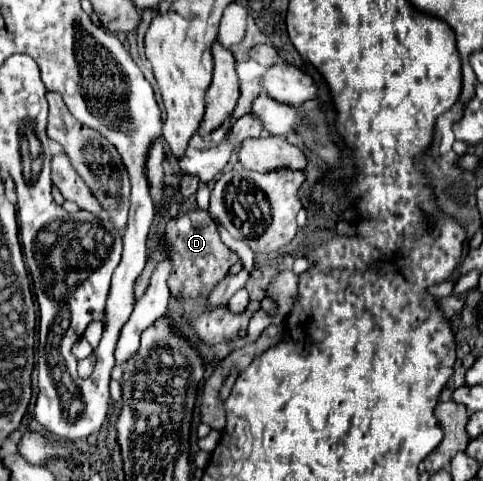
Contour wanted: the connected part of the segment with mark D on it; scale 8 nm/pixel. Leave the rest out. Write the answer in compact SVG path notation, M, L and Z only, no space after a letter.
M192 209L192 211L178 213L174 219L168 221L168 225L164 229L164 235L162 235L162 241L166 241L166 243L162 243L162 247L154 247L154 251L148 253L146 269L136 279L136 285L134 285L136 299L140 299L142 293L148 289L150 277L152 277L156 265L160 261L170 261L172 263L172 271L170 271L170 277L168 277L170 295L174 299L182 301L182 311L184 311L182 317L186 319L188 327L192 331L196 331L196 337L202 343L216 345L216 343L222 343L226 339L236 337L240 329L246 329L252 313L260 308L260 301L250 301L242 315L230 313L226 309L226 305L220 305L220 307L214 307L214 309L206 307L208 293L216 287L216 283L220 279L226 277L228 267L232 267L238 261L238 255L220 241L216 221L202 209Z

